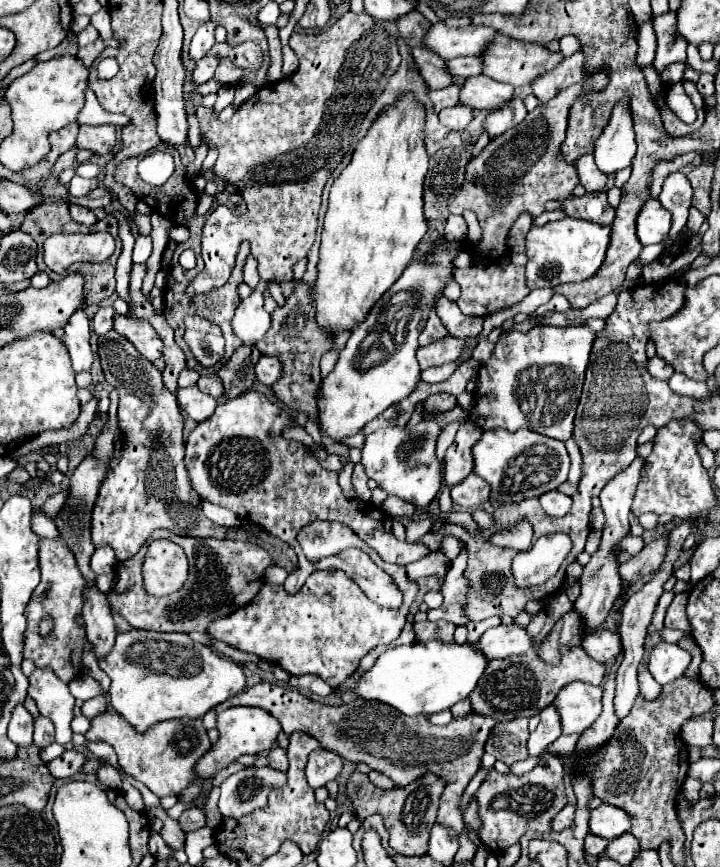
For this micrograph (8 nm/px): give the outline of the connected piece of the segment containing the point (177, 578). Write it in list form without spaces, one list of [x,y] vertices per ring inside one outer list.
[[[164,539],[150,543],[142,565],[146,593],[162,597],[176,591],[186,581],[186,565],[186,555],[180,547],[176,547],[176,543]]]

